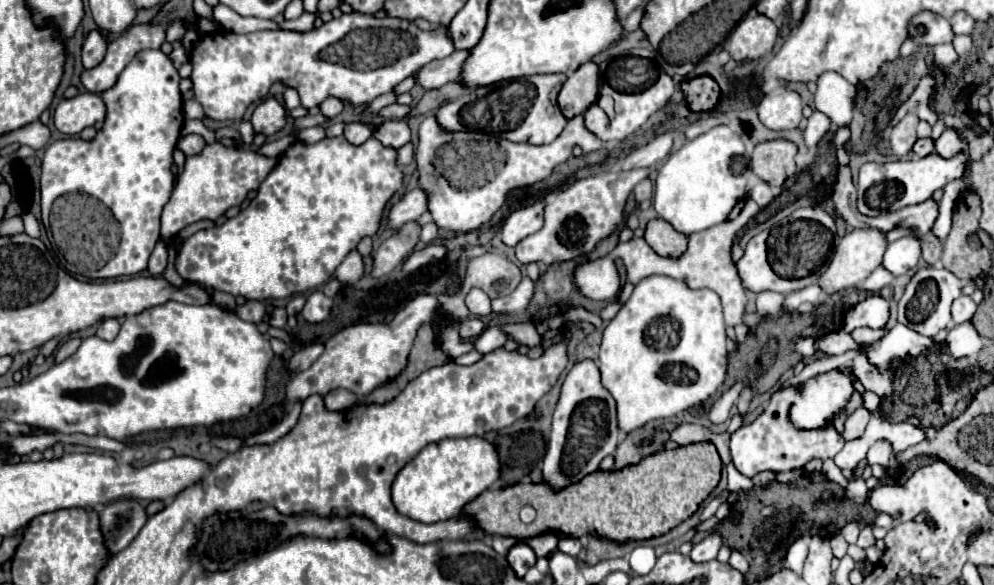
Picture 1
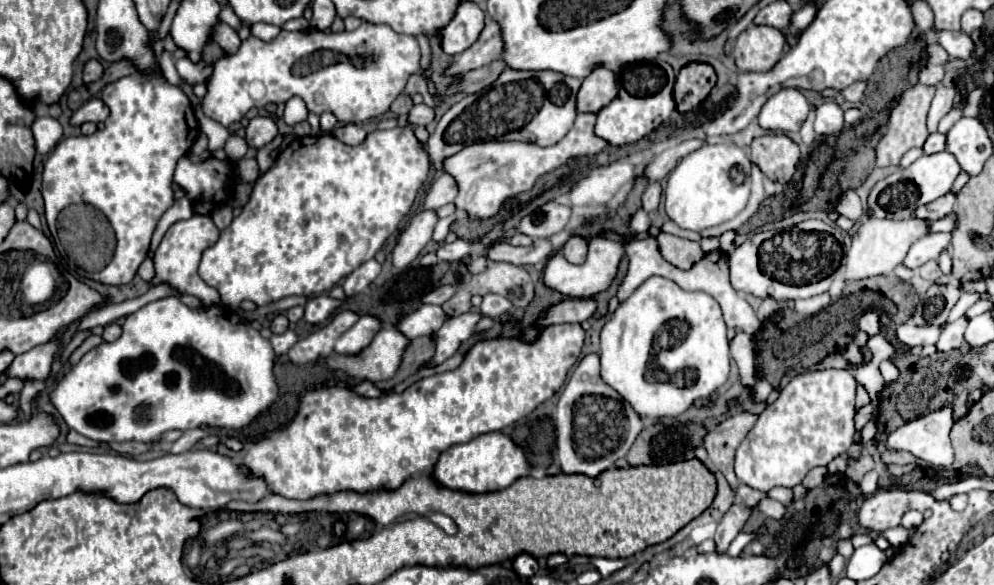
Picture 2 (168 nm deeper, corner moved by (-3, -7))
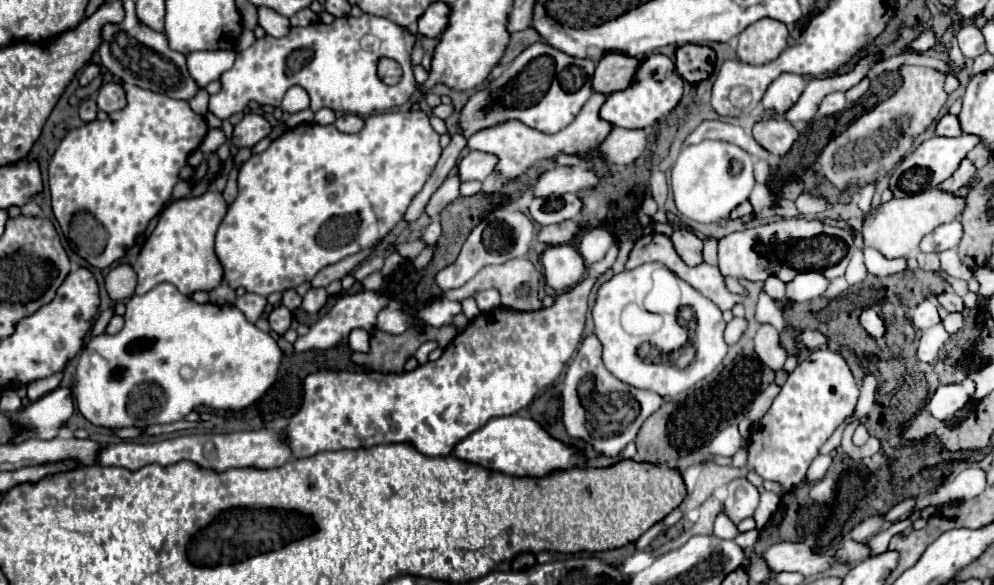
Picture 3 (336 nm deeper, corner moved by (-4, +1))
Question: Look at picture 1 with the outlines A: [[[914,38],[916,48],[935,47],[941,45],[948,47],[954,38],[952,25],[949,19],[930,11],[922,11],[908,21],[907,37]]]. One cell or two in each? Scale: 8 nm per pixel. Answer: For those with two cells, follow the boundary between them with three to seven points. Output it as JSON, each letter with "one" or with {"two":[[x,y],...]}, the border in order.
{"A":"one"}

